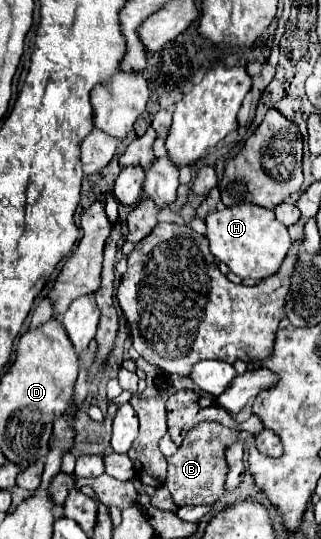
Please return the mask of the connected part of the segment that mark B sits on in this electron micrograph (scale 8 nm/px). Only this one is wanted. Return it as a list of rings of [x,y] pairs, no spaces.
[[[201,422],[196,425],[182,441],[180,449],[168,457],[168,477],[164,487],[172,493],[176,507],[182,505],[214,505],[214,501],[222,495],[226,475],[228,475],[228,461],[226,449],[236,443],[238,439],[236,429],[228,429],[218,422]]]

